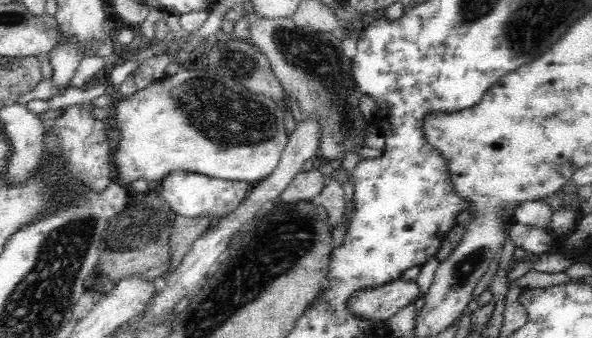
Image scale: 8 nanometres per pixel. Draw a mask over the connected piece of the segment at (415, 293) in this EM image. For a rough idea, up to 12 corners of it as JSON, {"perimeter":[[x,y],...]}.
{"perimeter":[[417,281],[354,293],[348,308],[385,321],[420,296]]}

